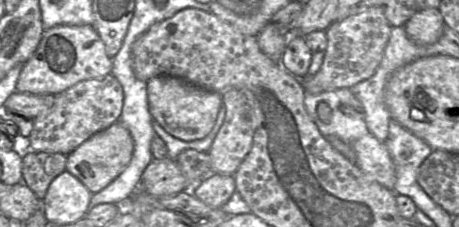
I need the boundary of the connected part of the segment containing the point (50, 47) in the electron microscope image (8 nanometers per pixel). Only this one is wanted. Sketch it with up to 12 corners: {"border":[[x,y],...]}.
{"border":[[92,25],[44,30],[16,90],[58,95],[113,59]]}

